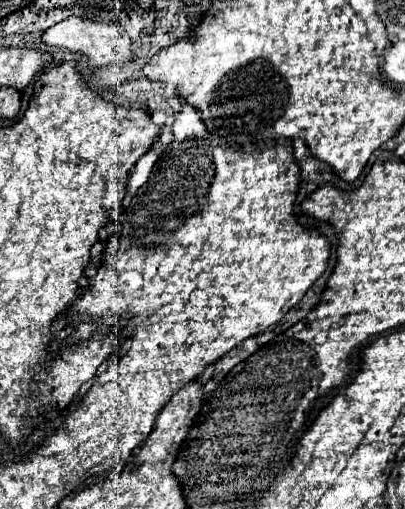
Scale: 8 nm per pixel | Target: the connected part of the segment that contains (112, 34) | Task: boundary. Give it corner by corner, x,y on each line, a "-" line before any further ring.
70,16
66,20
62,20
60,24
48,28
42,34
42,42
46,46
54,46
54,48
62,48
66,52
80,52
88,58
88,68
96,70
96,68
106,68
110,64
124,64
132,60
132,50
130,50
130,38
126,34
126,30
122,30
120,24
112,24
112,22
92,22
92,20
82,20
76,16

